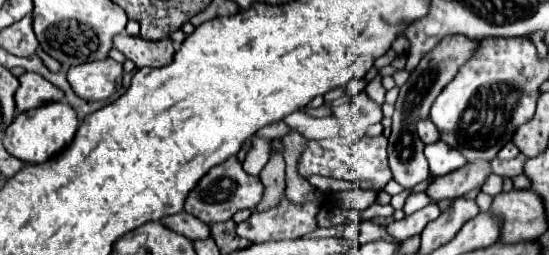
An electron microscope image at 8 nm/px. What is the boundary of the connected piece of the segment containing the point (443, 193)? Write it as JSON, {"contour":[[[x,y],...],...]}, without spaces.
{"contour":[[[466,163],[464,167],[442,175],[432,177],[426,195],[432,199],[432,203],[440,203],[444,199],[456,199],[466,195],[472,189],[482,187],[484,179],[490,175],[490,163]]]}

